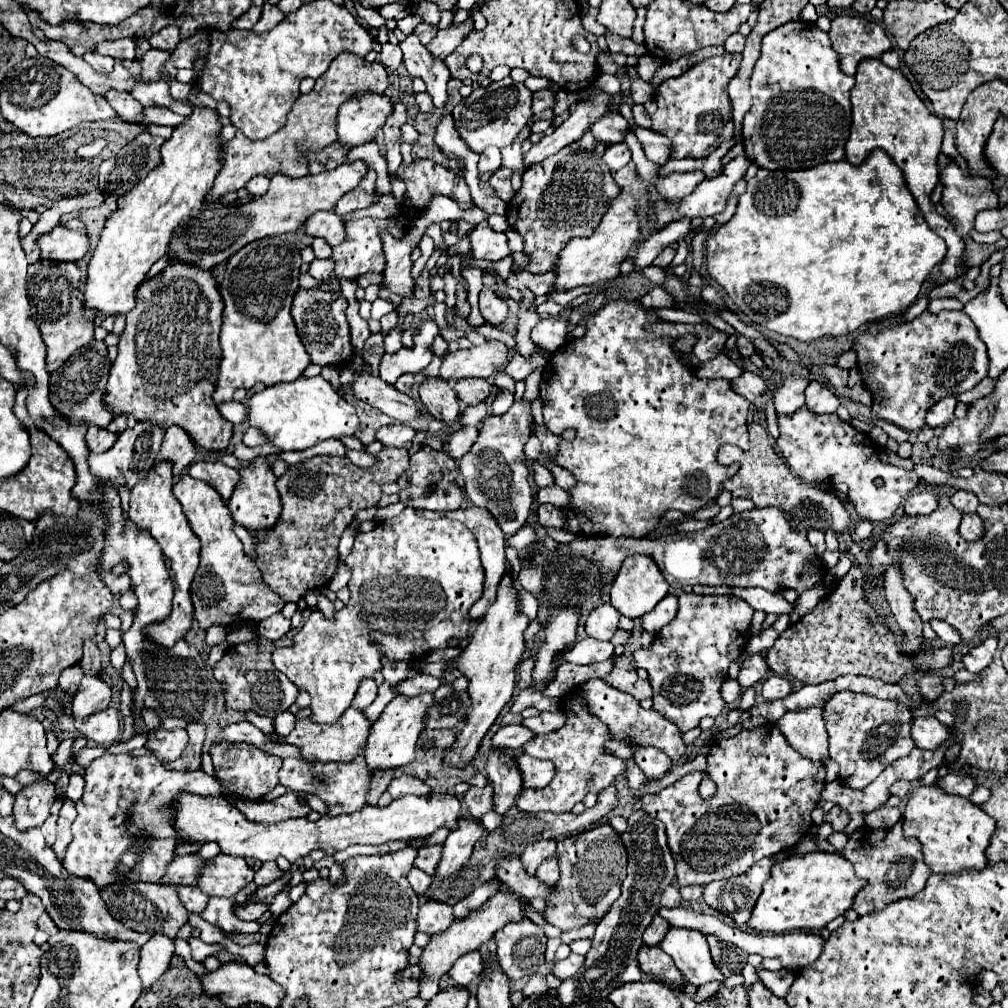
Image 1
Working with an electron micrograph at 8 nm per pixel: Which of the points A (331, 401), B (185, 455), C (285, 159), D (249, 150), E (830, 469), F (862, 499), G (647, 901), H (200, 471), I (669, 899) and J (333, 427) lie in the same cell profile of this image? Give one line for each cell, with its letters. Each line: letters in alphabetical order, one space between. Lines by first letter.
A J
B
C D
E F
G
H
I

